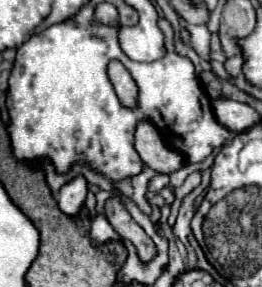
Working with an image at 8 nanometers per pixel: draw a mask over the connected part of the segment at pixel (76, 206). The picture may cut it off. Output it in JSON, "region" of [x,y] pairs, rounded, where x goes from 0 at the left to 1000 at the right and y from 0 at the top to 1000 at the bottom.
{"region":[[[286,617],[271,638],[233,652],[218,679],[218,714],[248,749],[294,756],[324,707],[324,686],[332,686],[332,638],[317,617]]]}

